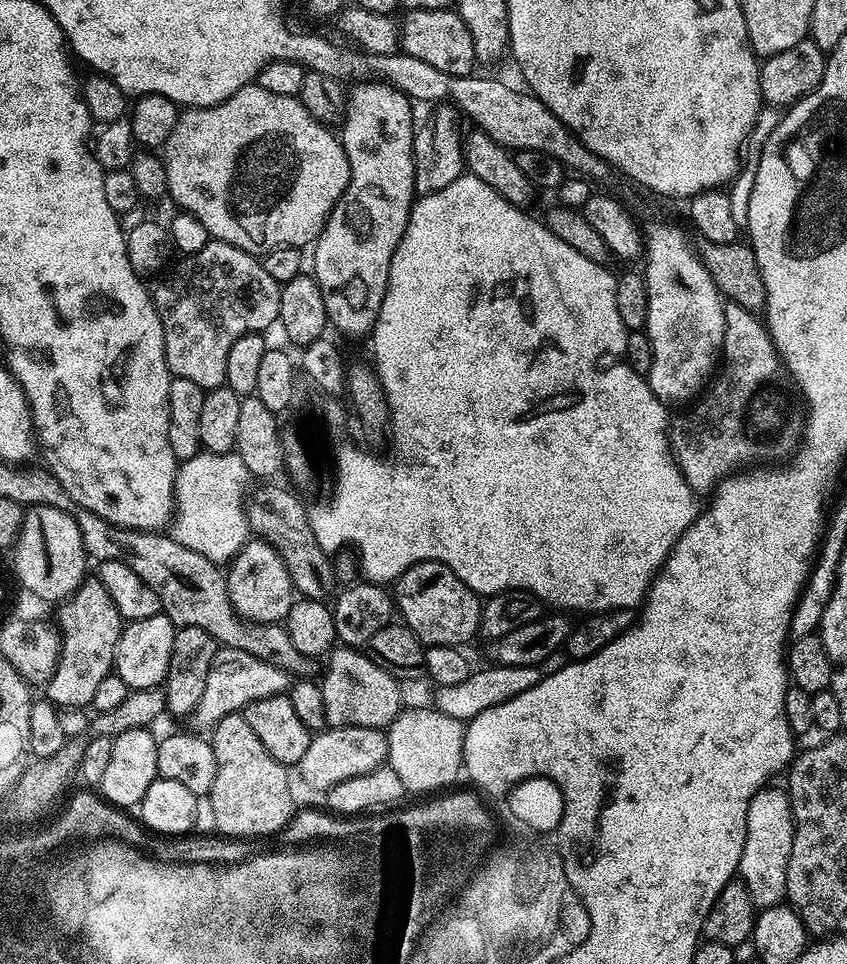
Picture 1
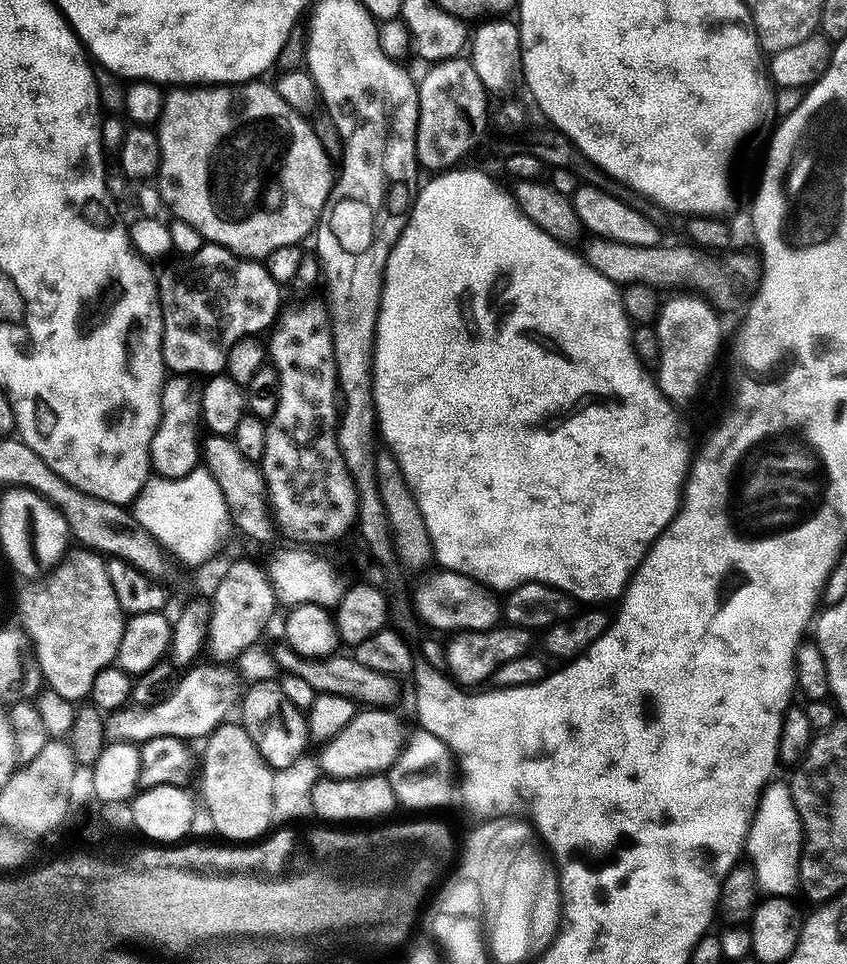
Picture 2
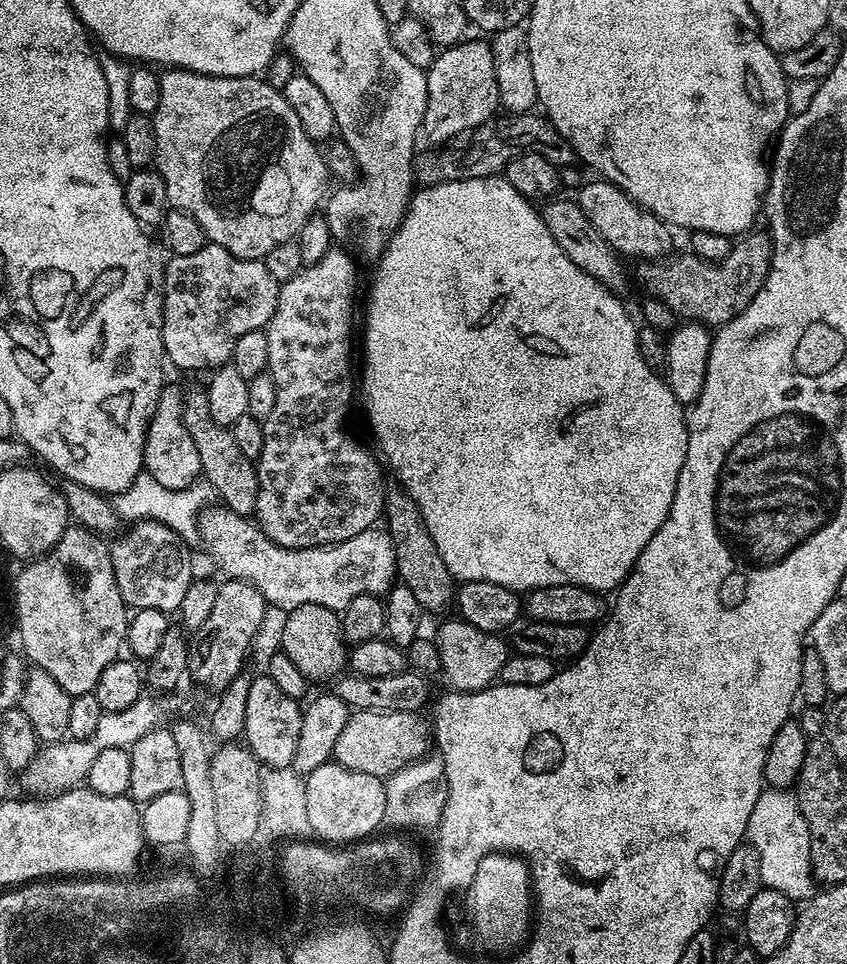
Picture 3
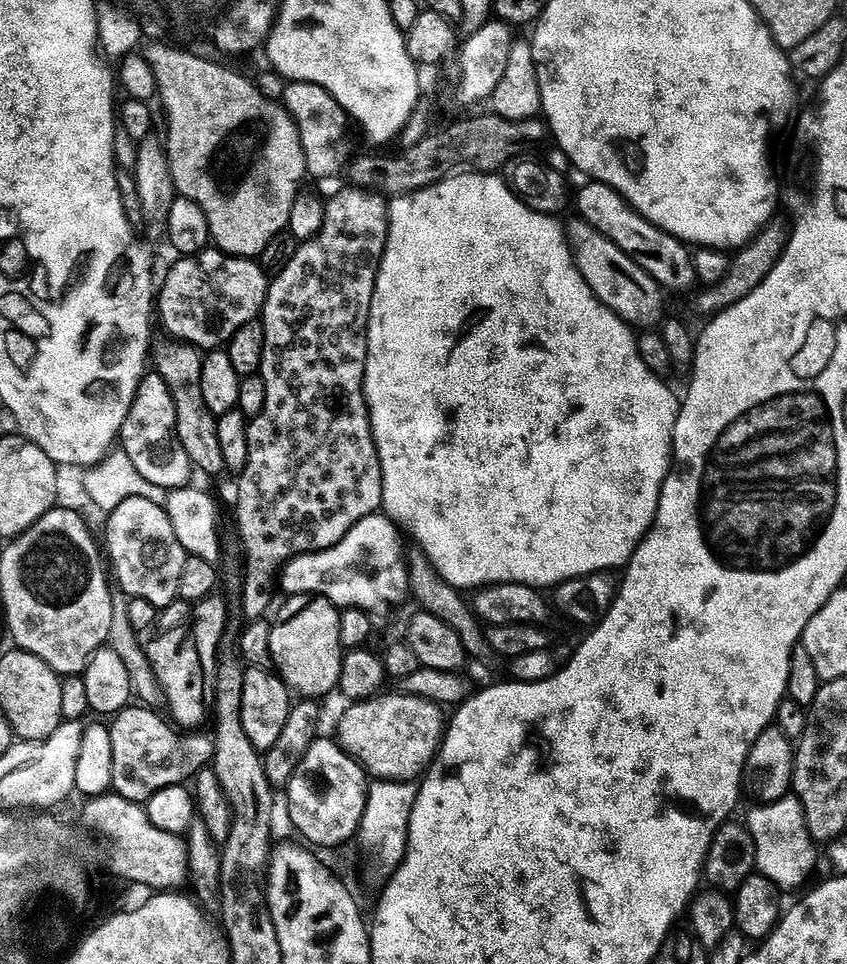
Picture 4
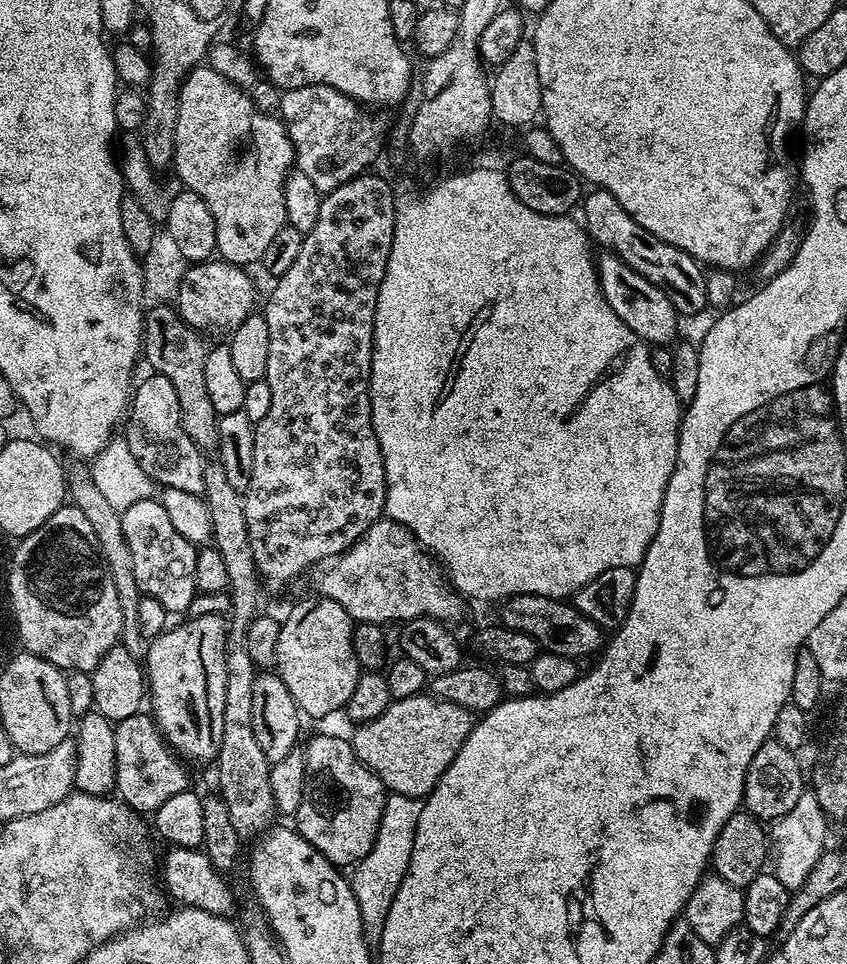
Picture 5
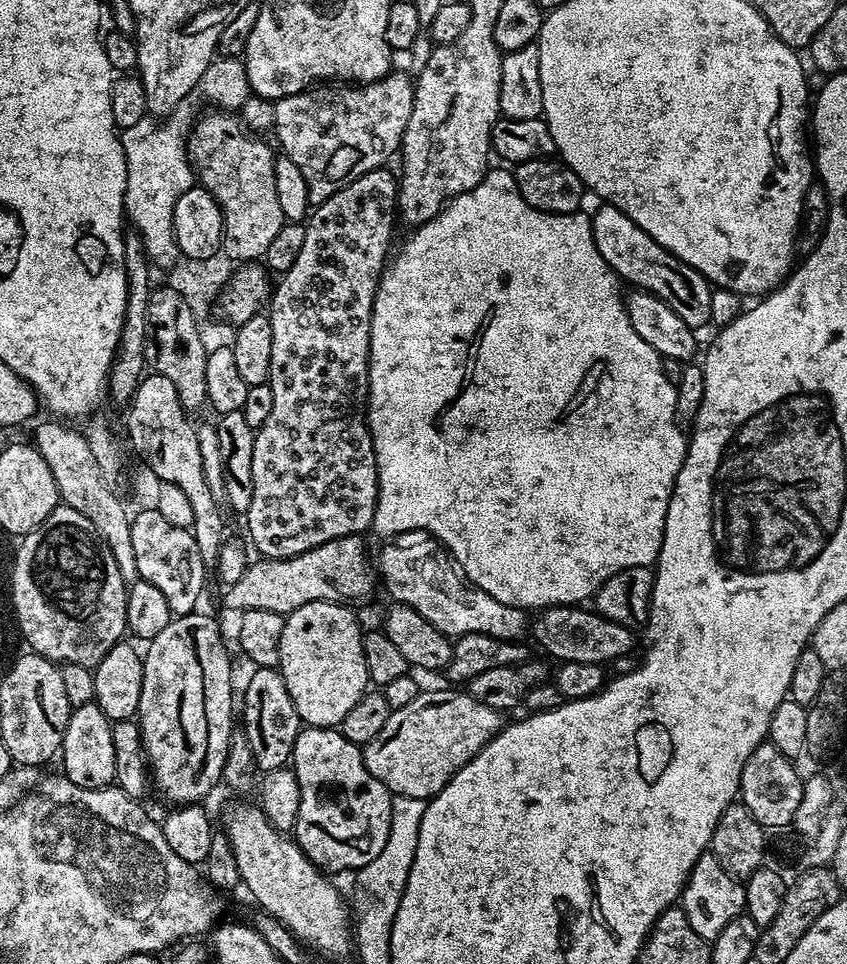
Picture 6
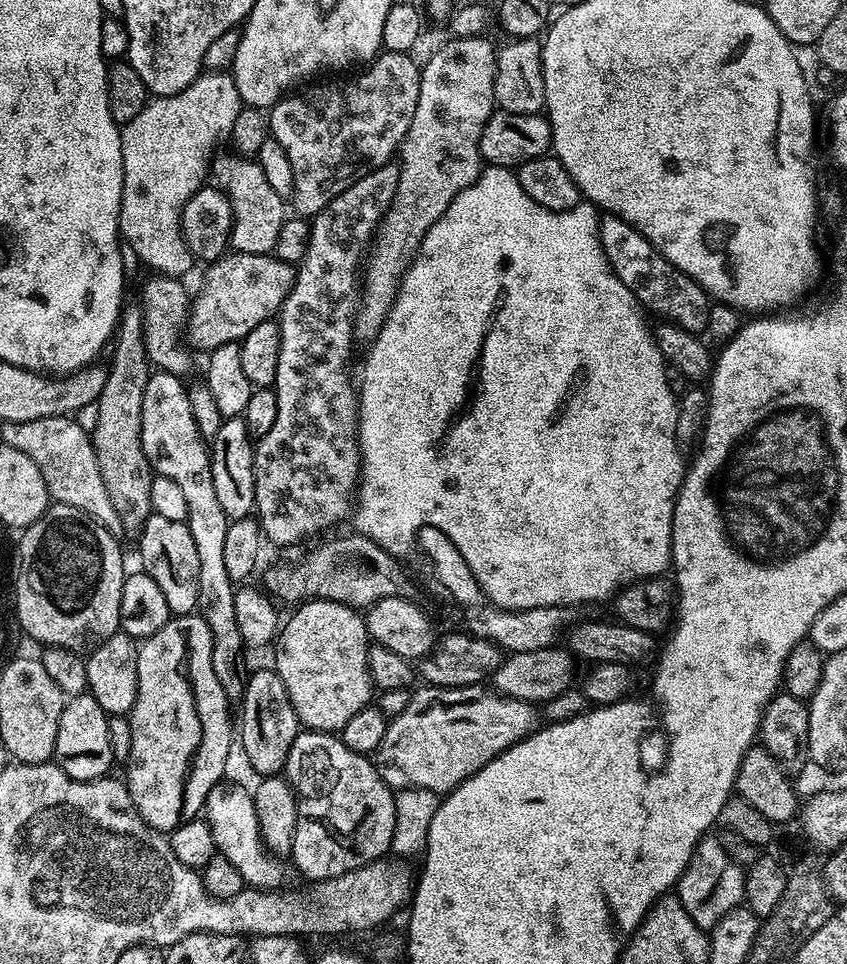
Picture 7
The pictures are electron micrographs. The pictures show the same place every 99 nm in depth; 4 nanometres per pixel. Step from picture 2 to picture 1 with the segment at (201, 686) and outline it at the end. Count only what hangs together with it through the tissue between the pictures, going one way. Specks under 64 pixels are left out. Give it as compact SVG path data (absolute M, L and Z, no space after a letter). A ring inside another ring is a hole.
M221 647L216 653L214 662L211 663L210 673L206 676L205 689L202 690L202 699L193 712L192 720L196 722L197 729L211 729L222 718L243 711L252 701L287 693L291 684L292 678L280 667L263 662L262 659L244 650Z

